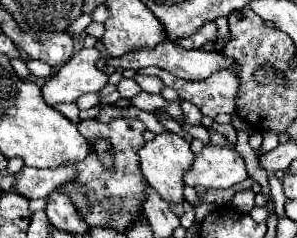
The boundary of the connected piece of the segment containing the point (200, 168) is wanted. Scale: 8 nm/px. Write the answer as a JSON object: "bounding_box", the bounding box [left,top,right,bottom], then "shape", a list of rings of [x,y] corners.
{"bounding_box":[185,145,247,189],"shape":[[[207,145],[197,157],[189,173],[185,175],[185,185],[205,187],[205,189],[227,189],[235,183],[245,181],[247,167],[243,157],[229,147]]]}

